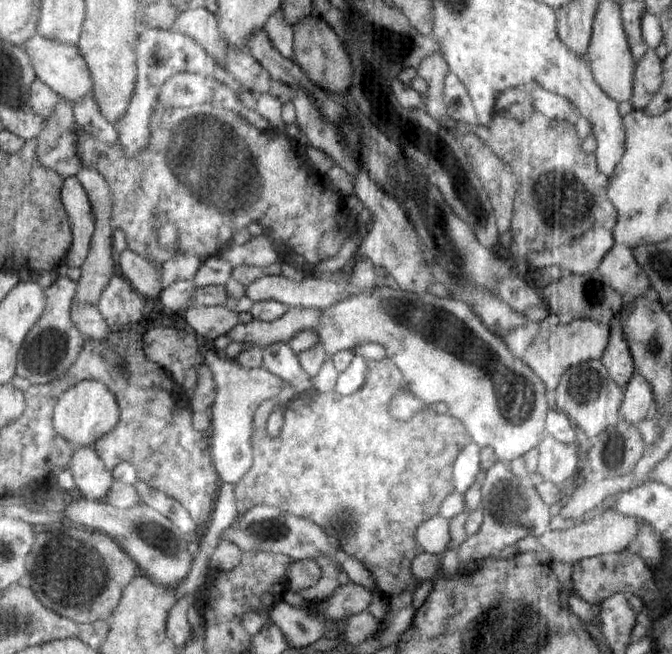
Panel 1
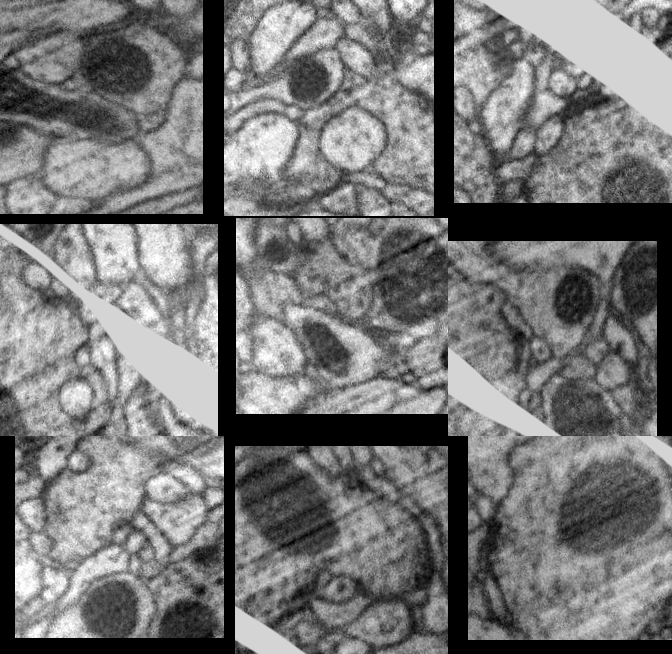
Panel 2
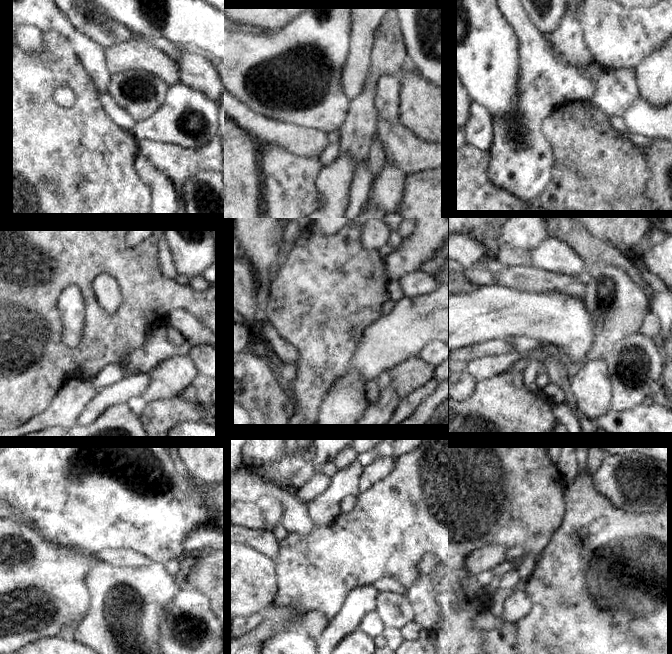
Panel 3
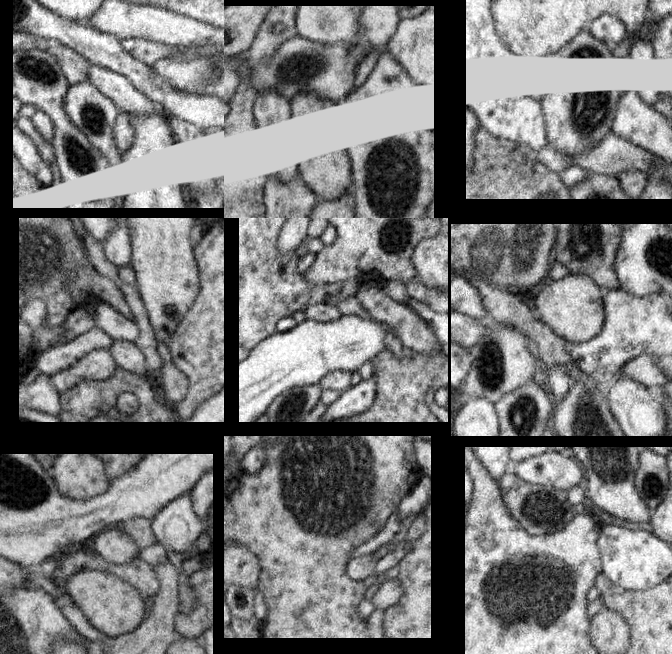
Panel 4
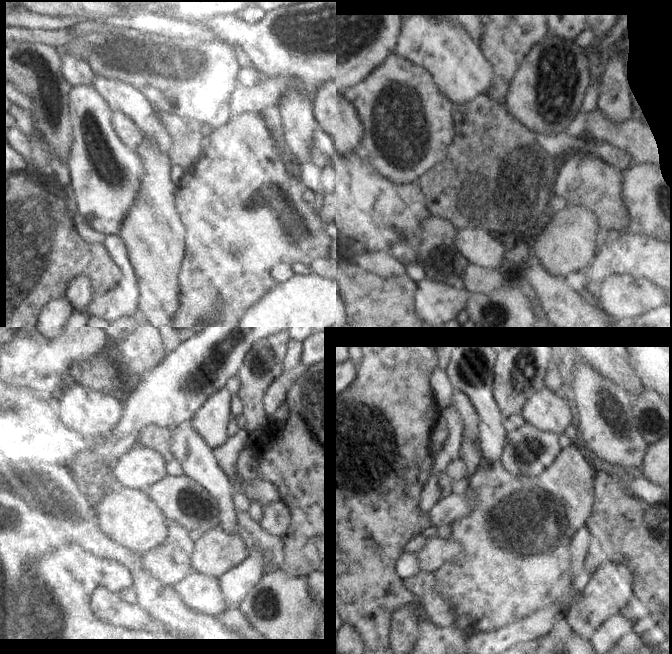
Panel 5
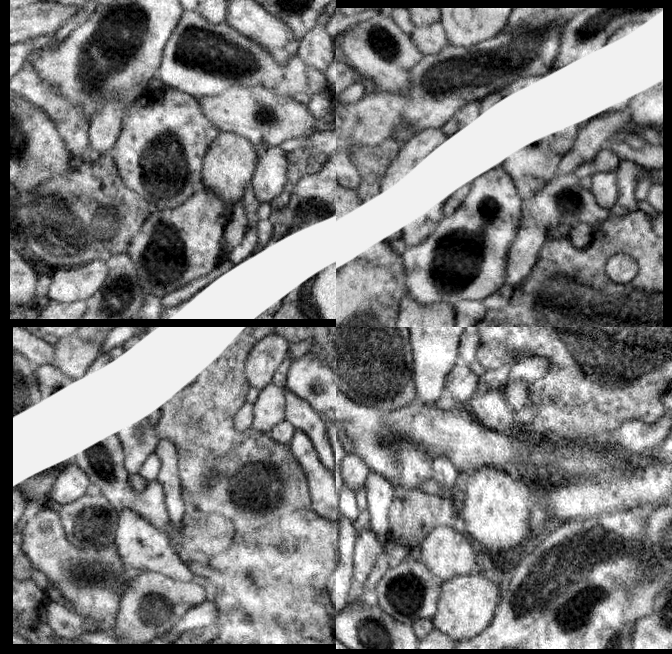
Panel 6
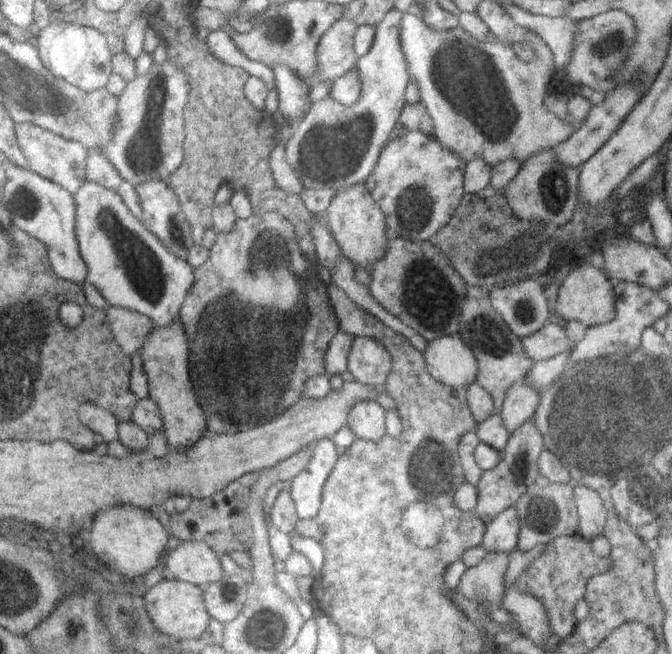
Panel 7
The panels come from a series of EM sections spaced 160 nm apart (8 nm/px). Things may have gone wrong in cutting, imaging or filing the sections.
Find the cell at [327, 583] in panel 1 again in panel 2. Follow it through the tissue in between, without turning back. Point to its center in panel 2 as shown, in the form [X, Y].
[178, 520]

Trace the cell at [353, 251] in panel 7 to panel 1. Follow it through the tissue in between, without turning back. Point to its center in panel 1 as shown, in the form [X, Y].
[322, 55]

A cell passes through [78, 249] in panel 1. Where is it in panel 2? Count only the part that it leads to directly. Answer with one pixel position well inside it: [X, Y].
[103, 353]

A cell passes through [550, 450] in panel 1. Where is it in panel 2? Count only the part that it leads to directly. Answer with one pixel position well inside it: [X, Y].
[613, 374]

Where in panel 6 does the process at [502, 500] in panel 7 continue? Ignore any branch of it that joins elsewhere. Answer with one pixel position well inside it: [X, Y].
[96, 452]

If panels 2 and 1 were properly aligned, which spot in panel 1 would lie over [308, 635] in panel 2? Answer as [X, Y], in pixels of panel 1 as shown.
[240, 293]

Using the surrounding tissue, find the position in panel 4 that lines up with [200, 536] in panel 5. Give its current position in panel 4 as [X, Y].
[184, 630]

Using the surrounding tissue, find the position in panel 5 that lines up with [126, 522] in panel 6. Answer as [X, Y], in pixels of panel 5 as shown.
[489, 467]

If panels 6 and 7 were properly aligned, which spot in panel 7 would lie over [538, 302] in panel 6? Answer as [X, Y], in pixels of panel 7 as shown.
[59, 304]

